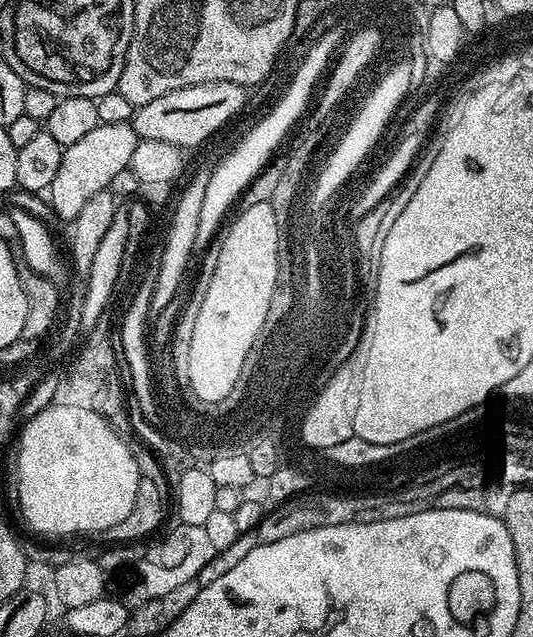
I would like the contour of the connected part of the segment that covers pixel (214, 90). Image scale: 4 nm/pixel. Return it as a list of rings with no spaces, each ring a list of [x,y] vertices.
[[[226,80],[171,90],[163,94],[163,98],[155,98],[155,102],[140,105],[134,111],[131,123],[135,134],[142,140],[171,142],[171,146],[190,150],[208,136],[215,135],[232,116],[240,114],[245,104],[245,92],[242,85]]]

